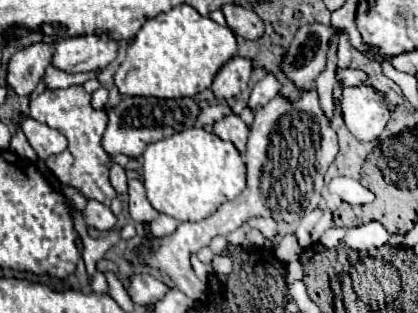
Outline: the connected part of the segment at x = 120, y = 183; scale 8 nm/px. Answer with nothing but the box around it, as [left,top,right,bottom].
[111,165,127,193]

